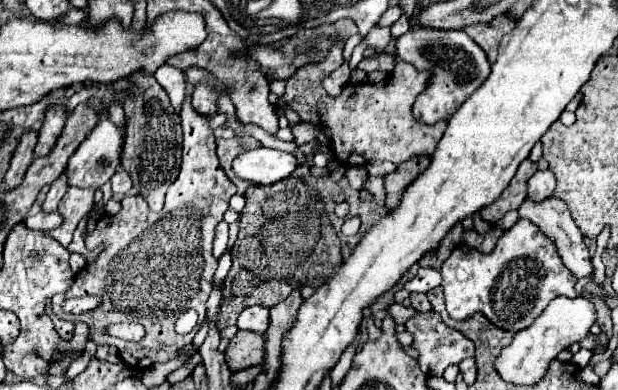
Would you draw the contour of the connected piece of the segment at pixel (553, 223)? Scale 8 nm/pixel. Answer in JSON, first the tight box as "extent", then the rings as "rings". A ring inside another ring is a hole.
{"extent":[519,197,593,279],"rings":[[[551,197],[549,201],[543,201],[541,205],[533,203],[531,199],[525,199],[525,203],[523,203],[521,209],[519,209],[519,215],[525,217],[525,219],[529,219],[531,223],[535,223],[535,225],[539,227],[539,231],[553,241],[553,245],[557,247],[557,253],[559,253],[559,257],[563,259],[565,267],[569,267],[571,273],[573,273],[577,279],[585,279],[585,277],[591,275],[593,267],[591,267],[591,259],[589,259],[589,253],[587,253],[587,247],[585,247],[585,243],[583,243],[581,231],[577,229],[575,221],[573,221],[573,217],[571,217],[571,213],[569,213],[569,209],[567,209],[567,205],[565,205],[561,199]]]}

